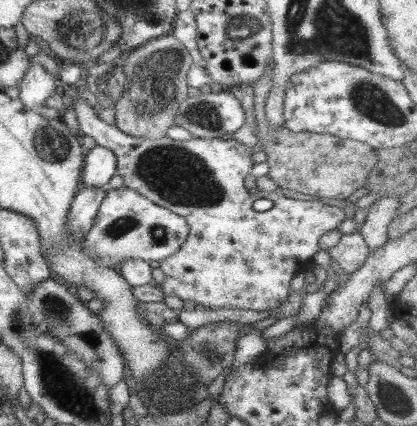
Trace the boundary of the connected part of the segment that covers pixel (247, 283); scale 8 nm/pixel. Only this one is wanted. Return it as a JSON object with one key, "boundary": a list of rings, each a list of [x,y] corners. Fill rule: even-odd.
{"boundary":[[[77,91],[76,99],[73,100],[69,98],[67,101],[67,107],[75,110],[77,115],[79,127],[78,133],[80,135],[89,135],[93,137],[96,145],[101,147],[106,147],[113,155],[116,157],[117,162],[117,174],[123,178],[124,185],[128,188],[134,189],[139,193],[139,195],[144,195],[149,201],[160,205],[161,207],[166,207],[169,211],[177,215],[182,215],[189,224],[189,236],[185,240],[185,244],[181,246],[179,251],[176,251],[173,255],[170,255],[167,259],[163,259],[159,262],[160,269],[164,271],[166,278],[159,284],[160,288],[163,290],[165,296],[167,295],[177,295],[179,299],[183,301],[193,301],[199,303],[201,307],[205,307],[213,310],[217,308],[227,308],[227,309],[248,309],[253,311],[267,311],[269,309],[275,309],[279,307],[283,301],[287,300],[287,297],[291,293],[290,281],[296,272],[305,270],[306,266],[312,262],[312,257],[320,251],[319,239],[321,235],[325,233],[337,230],[339,224],[346,218],[343,208],[323,204],[319,200],[296,200],[293,198],[287,198],[280,192],[261,192],[261,191],[251,191],[245,187],[243,184],[243,179],[251,172],[251,167],[255,162],[251,159],[251,155],[256,149],[251,149],[245,144],[242,144],[238,140],[234,140],[233,137],[223,137],[215,139],[203,139],[203,138],[191,138],[190,140],[173,140],[167,135],[161,139],[147,139],[141,137],[131,137],[127,135],[124,131],[121,131],[115,124],[109,124],[101,120],[98,116],[98,108],[93,103],[89,103],[87,99],[82,99],[80,92]],[[257,199],[271,199],[273,201],[273,207],[265,212],[255,211],[253,208],[253,203]]]}

